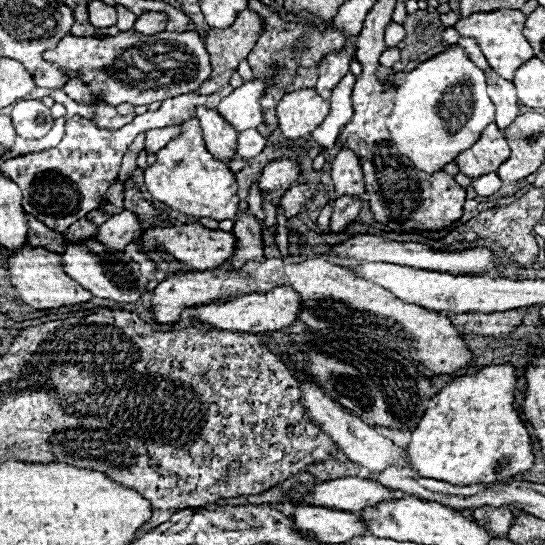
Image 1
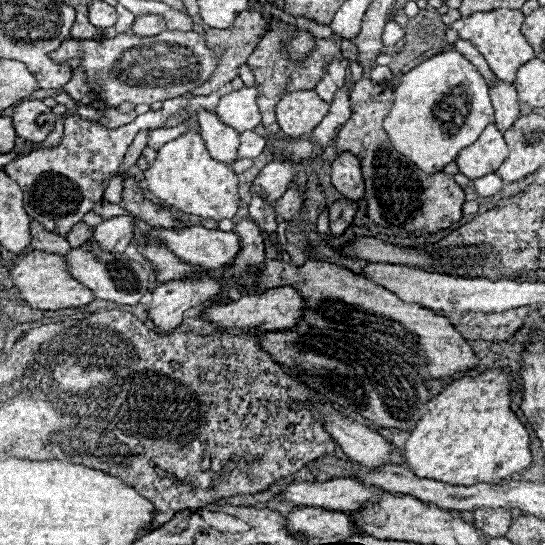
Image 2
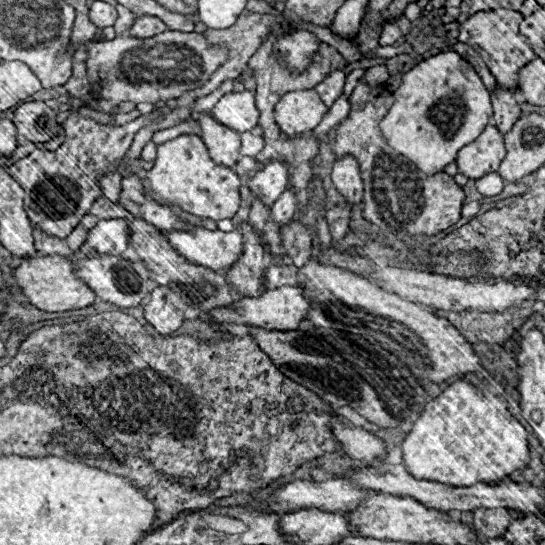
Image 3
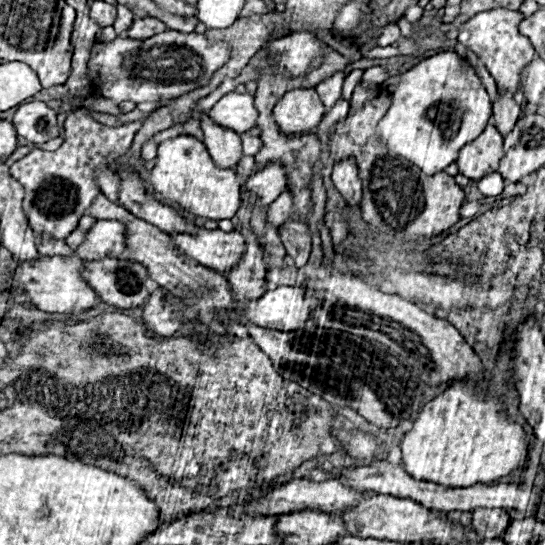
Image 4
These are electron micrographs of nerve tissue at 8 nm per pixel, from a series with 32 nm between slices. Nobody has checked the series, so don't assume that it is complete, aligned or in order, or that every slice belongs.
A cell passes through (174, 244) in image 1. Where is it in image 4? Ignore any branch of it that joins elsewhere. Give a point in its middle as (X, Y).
(222, 251)

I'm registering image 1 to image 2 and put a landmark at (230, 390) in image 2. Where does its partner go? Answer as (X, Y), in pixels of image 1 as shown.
(230, 390)

